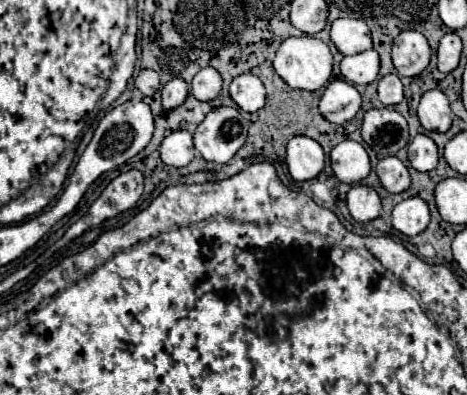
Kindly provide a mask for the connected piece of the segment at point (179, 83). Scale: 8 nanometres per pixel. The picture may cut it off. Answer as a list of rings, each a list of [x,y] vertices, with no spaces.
[[[173,78],[171,82],[167,82],[163,88],[161,88],[161,96],[163,96],[163,106],[167,110],[173,110],[177,106],[181,106],[185,102],[189,94],[189,86],[185,80],[181,78]]]

